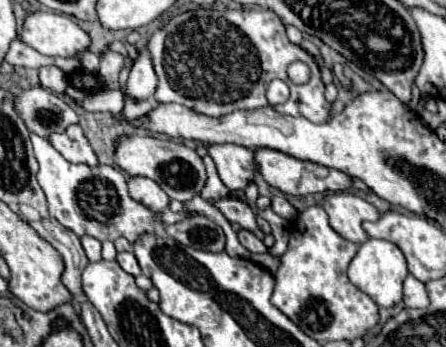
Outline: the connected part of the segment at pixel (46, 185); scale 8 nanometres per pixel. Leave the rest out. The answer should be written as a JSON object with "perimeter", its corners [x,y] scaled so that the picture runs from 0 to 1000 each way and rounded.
{"perimeter":[[[72,386],[67,398],[76,415],[76,450],[90,473],[85,530],[103,559],[108,611],[139,651],[157,657],[170,680],[197,674],[220,686],[224,697],[233,692],[256,697],[265,680],[278,680],[291,697],[300,697],[309,674],[323,669],[345,674],[363,651],[332,594],[318,594],[314,582],[291,571],[283,507],[265,484],[247,478],[202,484],[193,473],[148,467],[148,455],[139,455],[103,398],[85,398],[81,386]]]}

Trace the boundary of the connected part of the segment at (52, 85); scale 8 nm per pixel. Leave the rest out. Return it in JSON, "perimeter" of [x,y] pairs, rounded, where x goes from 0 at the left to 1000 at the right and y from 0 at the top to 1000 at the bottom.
{"perimeter":[[[99,190],[85,202],[85,219],[90,219],[90,242],[126,271],[143,271],[152,236],[148,236],[148,213],[126,196],[126,190]]]}

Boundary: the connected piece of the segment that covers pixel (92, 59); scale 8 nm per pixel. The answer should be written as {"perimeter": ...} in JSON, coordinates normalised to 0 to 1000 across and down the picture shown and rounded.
{"perimeter":[[[202,144],[179,150],[179,179],[184,179],[179,196],[193,202],[193,207],[215,207],[224,196],[224,161],[211,156],[211,150],[202,150]]]}

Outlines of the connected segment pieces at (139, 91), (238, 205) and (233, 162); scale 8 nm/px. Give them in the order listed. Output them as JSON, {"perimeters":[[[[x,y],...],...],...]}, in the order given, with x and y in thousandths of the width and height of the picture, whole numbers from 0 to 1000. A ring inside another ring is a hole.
{"perimeters":[[[[318,144],[300,167],[300,184],[296,184],[296,202],[291,202],[291,225],[283,236],[278,277],[296,282],[296,288],[327,288],[327,282],[336,282],[345,271],[350,242],[354,242],[354,225],[345,213],[332,144]]],[[[502,571],[502,576],[489,576],[480,582],[480,594],[516,634],[516,640],[529,640],[538,646],[543,657],[570,669],[583,692],[590,692],[594,674],[574,651],[574,617],[534,571]]],[[[475,415],[462,427],[480,461],[493,519],[516,548],[543,548],[570,507],[570,444],[534,415]]]]}

